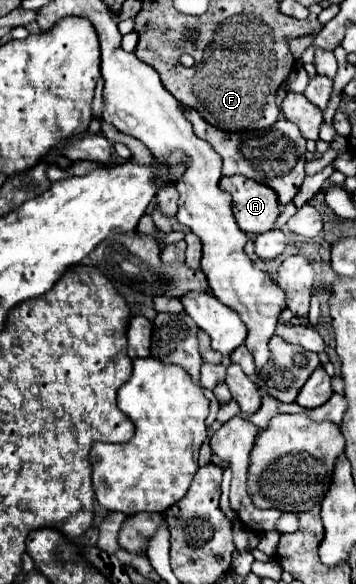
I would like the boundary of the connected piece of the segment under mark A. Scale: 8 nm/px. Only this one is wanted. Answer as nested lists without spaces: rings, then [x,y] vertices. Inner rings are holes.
[[[242,175],[222,177],[220,187],[232,195],[232,213],[244,233],[266,233],[274,229],[280,215],[274,189]]]

